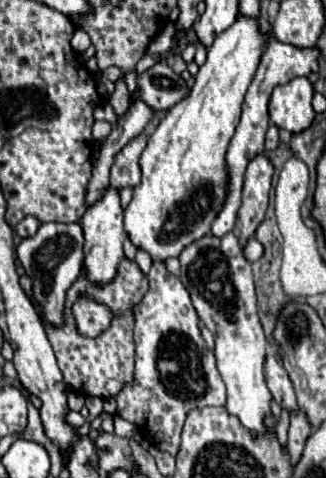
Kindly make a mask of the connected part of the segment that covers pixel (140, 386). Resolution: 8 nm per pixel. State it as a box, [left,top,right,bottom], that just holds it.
[116,262,226,456]

